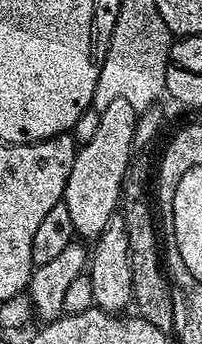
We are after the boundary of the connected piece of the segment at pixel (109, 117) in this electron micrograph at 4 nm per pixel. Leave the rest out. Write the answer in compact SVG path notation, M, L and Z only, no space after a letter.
M116 99L113 103L108 103L108 107L100 110L100 125L96 130L96 135L75 152L72 171L68 175L62 201L68 207L70 222L79 238L97 239L108 227L110 220L119 212L122 191L126 184L126 174L130 171L132 158L135 156L133 153L136 152L134 126L137 125L139 116L139 110L134 109L132 103L126 102L125 99Z

